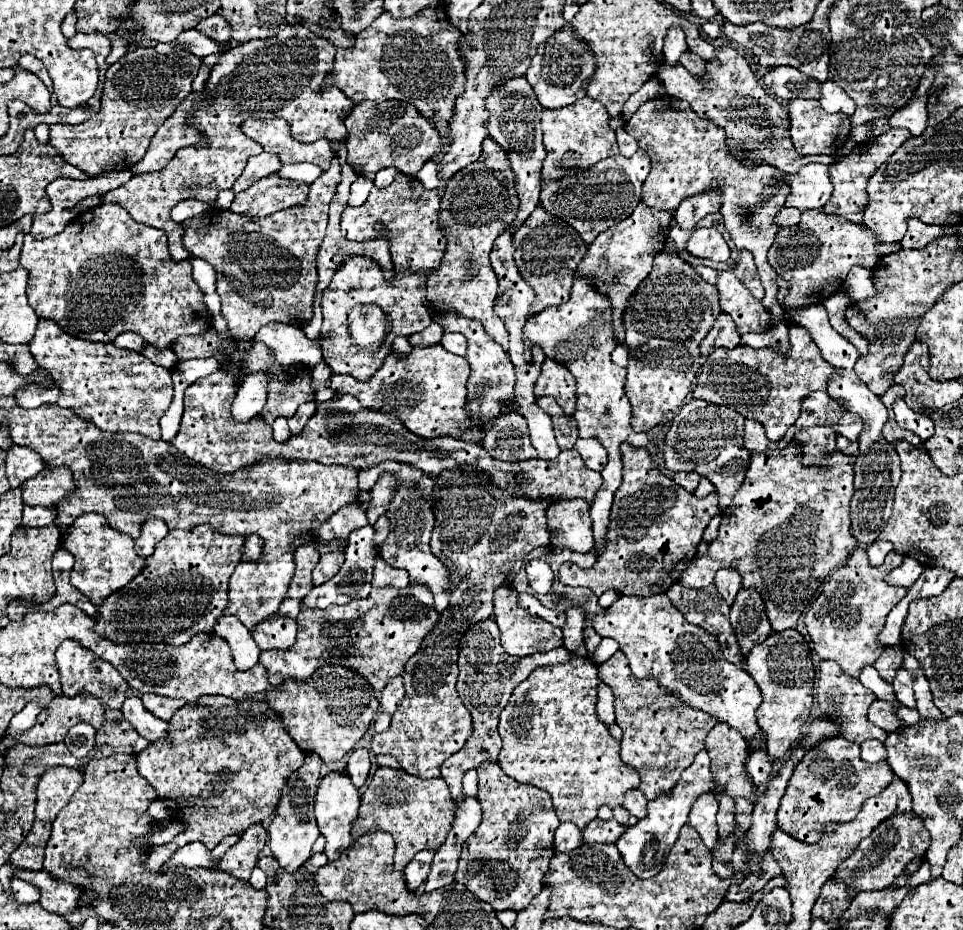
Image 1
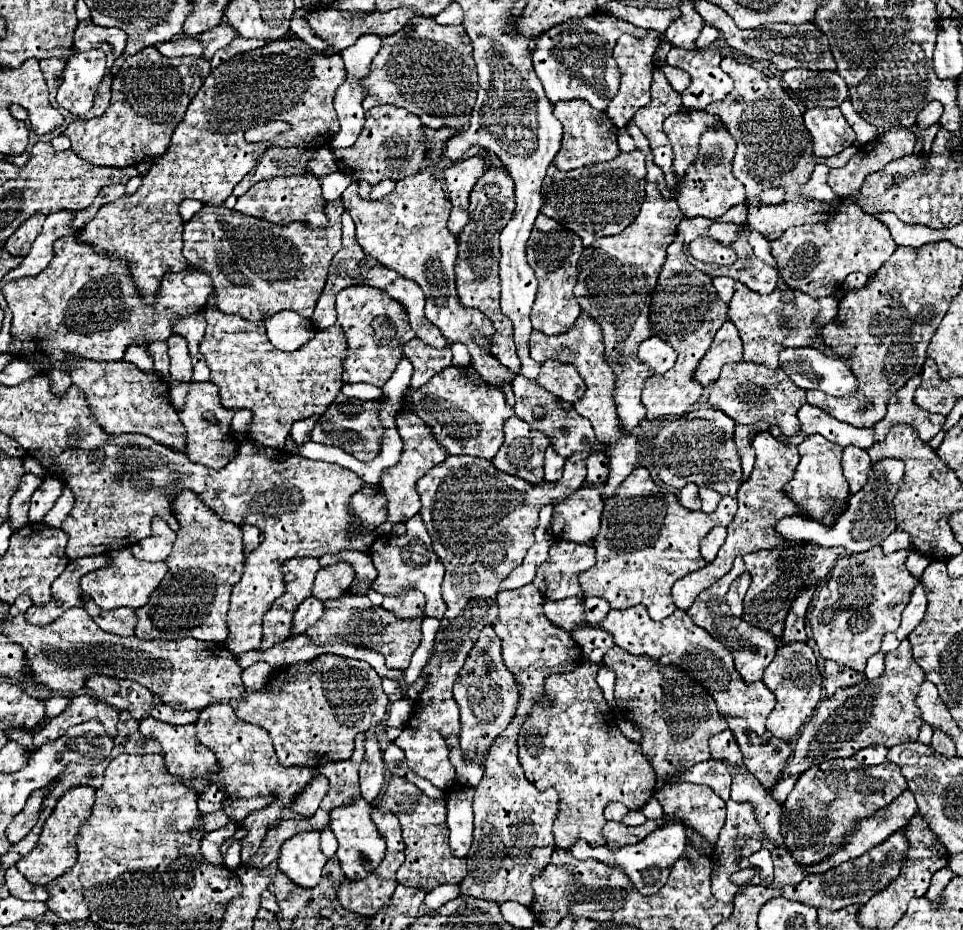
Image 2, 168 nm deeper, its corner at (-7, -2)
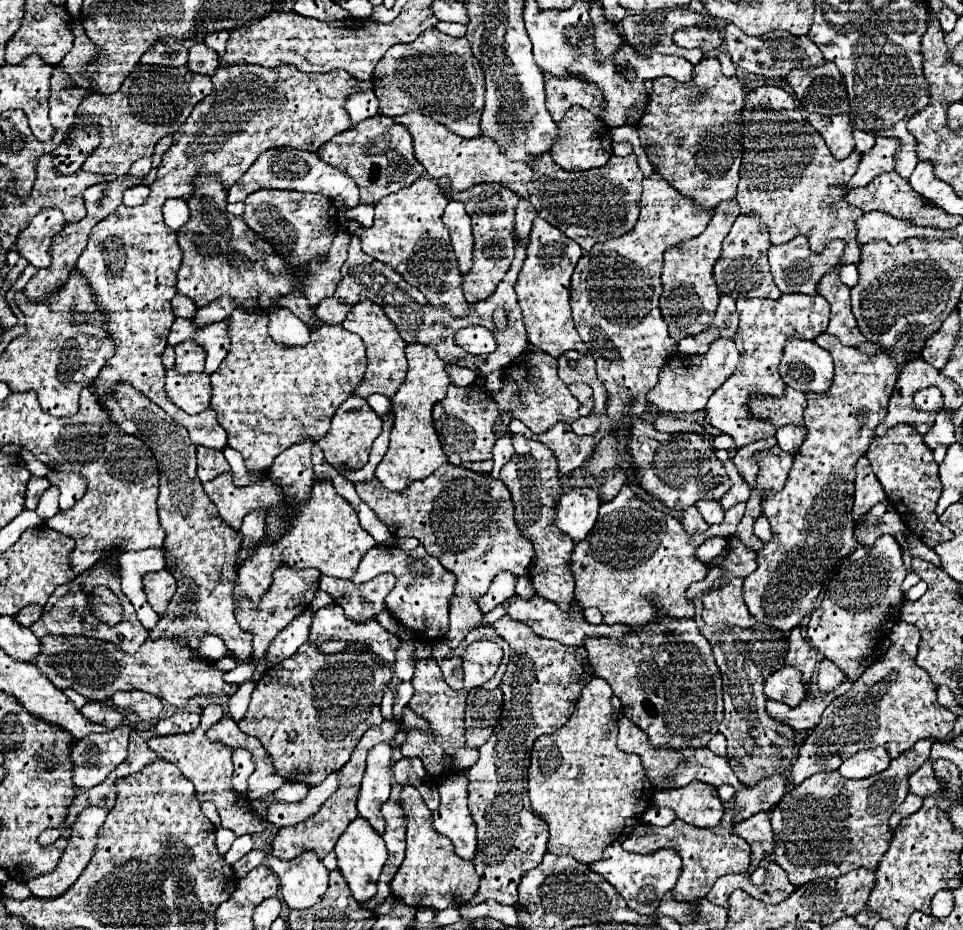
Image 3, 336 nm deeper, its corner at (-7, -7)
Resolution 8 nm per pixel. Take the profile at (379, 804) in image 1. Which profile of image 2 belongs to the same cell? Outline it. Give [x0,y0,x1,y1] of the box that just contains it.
[378,776,466,892]

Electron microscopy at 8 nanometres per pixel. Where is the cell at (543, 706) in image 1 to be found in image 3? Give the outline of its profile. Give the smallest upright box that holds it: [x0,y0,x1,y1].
[528,677,656,865]

